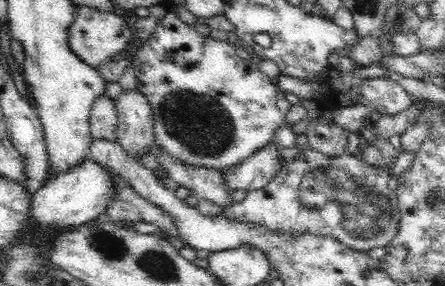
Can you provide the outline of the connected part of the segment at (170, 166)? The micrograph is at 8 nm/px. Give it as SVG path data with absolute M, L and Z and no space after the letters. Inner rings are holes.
M155 143L154 147L150 149L150 154L158 159L174 183L178 183L180 187L186 187L186 189L193 189L194 195L198 199L212 201L222 209L228 209L234 205L232 188L228 187L228 182L224 180L222 172L212 168L182 165L179 161L163 155Z

